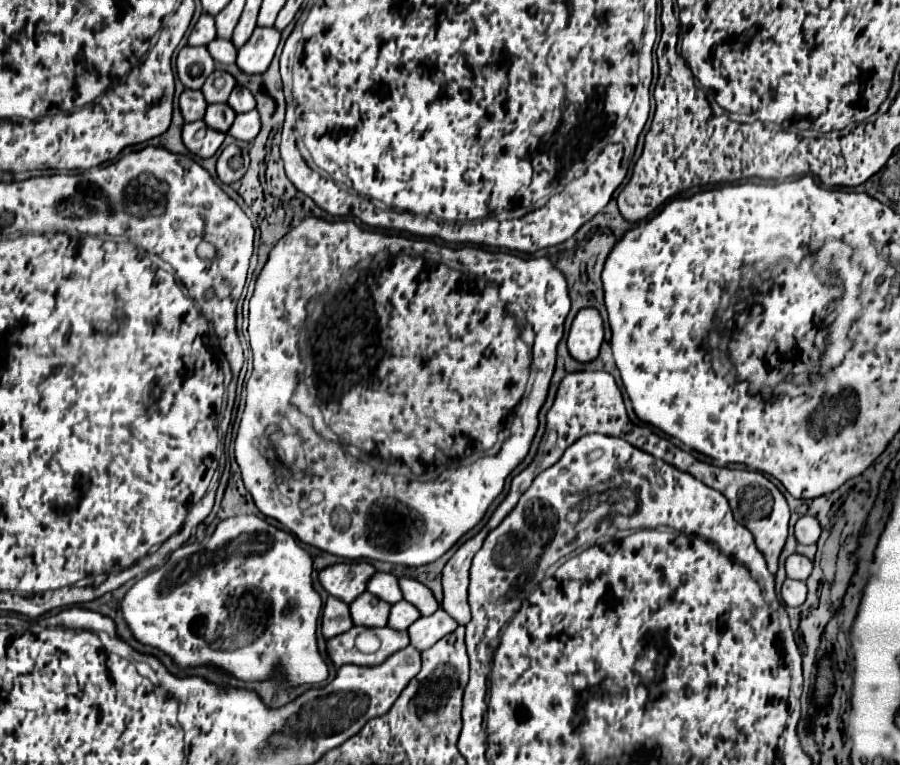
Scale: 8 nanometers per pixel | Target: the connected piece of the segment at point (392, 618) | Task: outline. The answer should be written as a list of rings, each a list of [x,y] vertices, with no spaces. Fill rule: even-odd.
[[[399,601],[395,605],[391,605],[391,613],[389,613],[389,627],[391,629],[407,629],[413,621],[417,621],[421,617],[421,613],[409,603],[409,601]]]

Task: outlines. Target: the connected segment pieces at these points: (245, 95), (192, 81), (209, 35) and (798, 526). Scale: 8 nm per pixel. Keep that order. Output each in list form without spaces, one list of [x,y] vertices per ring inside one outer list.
[[[235,85],[235,89],[231,91],[231,97],[227,101],[227,105],[235,111],[235,113],[247,113],[251,109],[255,109],[255,99],[251,95],[251,91],[247,87]]]
[[[185,45],[177,55],[177,75],[187,89],[201,89],[205,79],[215,71],[215,61],[207,47]]]
[[[203,13],[189,35],[189,45],[207,45],[213,39],[215,39],[215,21],[211,15]]]
[[[805,515],[805,517],[801,517],[801,519],[795,523],[795,539],[797,539],[799,543],[803,543],[803,545],[813,545],[813,543],[817,543],[819,535],[821,535],[821,525],[819,525],[819,521],[817,521],[815,517]]]

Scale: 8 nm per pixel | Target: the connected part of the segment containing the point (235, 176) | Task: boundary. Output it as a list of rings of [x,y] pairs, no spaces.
[[[227,145],[217,159],[217,177],[223,183],[231,185],[245,175],[247,167],[249,167],[247,153],[243,149],[239,149],[237,145]]]

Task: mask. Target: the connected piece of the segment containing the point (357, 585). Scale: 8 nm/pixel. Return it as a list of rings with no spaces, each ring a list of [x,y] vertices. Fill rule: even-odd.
[[[365,561],[335,563],[335,565],[329,565],[319,571],[319,581],[329,595],[333,595],[345,603],[353,603],[365,591],[365,585],[373,573],[375,573],[375,567]],[[351,571],[355,573],[353,579],[347,577]]]

